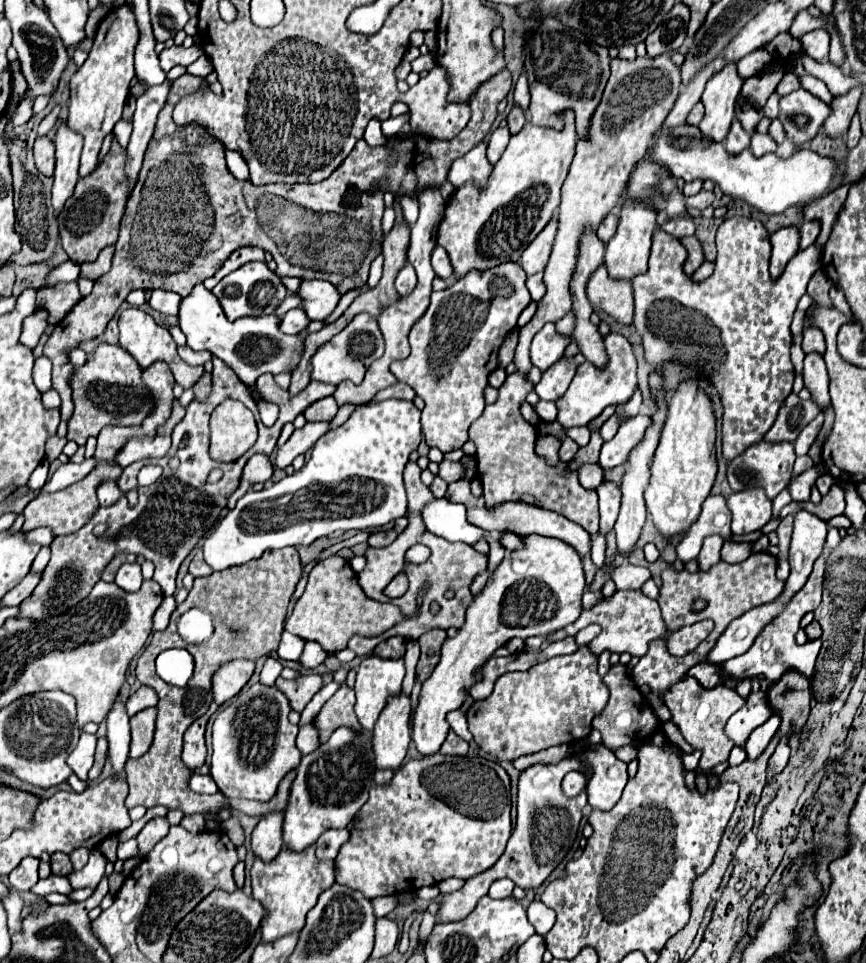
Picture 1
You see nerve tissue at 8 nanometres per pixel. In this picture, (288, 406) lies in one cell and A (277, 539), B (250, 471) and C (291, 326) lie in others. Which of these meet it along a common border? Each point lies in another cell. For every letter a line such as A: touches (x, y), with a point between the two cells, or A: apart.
A: touches (216, 521)
B: touches (241, 476)
C: apart

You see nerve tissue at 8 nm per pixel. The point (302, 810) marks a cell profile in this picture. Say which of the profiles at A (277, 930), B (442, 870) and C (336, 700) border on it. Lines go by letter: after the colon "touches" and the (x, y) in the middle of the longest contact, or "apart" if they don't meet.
A: touches (300, 850)
B: touches (363, 803)
C: touches (339, 727)

